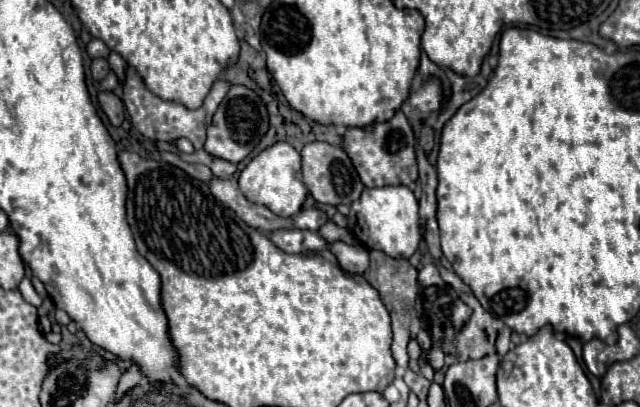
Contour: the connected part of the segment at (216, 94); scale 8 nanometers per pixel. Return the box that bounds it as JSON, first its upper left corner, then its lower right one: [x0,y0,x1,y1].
[123,66,231,148]

